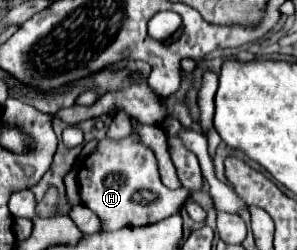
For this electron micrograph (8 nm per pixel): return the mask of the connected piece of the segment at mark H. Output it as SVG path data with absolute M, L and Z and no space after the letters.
M134 134L122 142L110 138L98 142L96 150L82 160L78 172L78 194L80 204L90 208L100 218L102 232L160 222L172 214L178 214L188 196L184 188L170 190L160 182L154 154L150 148L142 146Z

